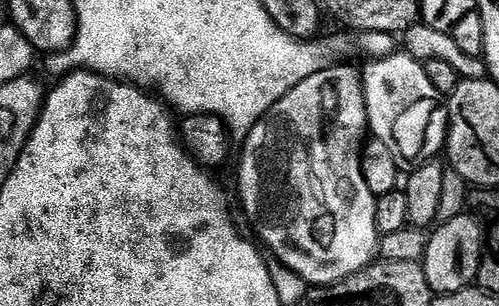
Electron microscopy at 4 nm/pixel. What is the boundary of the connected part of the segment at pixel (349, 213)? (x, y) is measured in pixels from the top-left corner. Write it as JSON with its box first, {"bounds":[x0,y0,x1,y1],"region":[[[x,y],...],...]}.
{"bounds":[237,66,379,286],"region":[[[334,66],[324,68],[322,72],[311,74],[311,78],[303,78],[295,90],[288,92],[271,111],[244,137],[245,149],[241,152],[241,165],[237,168],[237,192],[241,195],[241,208],[253,227],[252,235],[266,249],[277,255],[277,260],[285,268],[290,268],[301,280],[306,280],[312,286],[332,286],[341,284],[347,278],[364,272],[378,259],[379,233],[377,231],[377,197],[371,194],[361,169],[361,149],[367,140],[367,125],[369,119],[365,113],[365,89],[361,86],[361,76],[353,68]]]}

